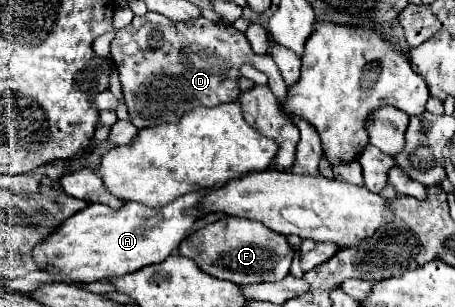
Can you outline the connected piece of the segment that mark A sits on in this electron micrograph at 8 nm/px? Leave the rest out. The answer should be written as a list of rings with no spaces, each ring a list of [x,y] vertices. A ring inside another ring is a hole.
[[[200,190],[180,196],[160,212],[138,202],[124,202],[120,210],[112,210],[104,204],[88,204],[84,210],[68,218],[68,222],[62,222],[60,230],[56,230],[48,242],[34,246],[32,256],[40,270],[44,270],[46,264],[46,272],[60,274],[64,276],[64,282],[70,284],[90,284],[104,278],[136,272],[148,264],[159,264],[186,238],[188,230],[196,222],[188,210],[198,206],[206,192],[208,190]]]

